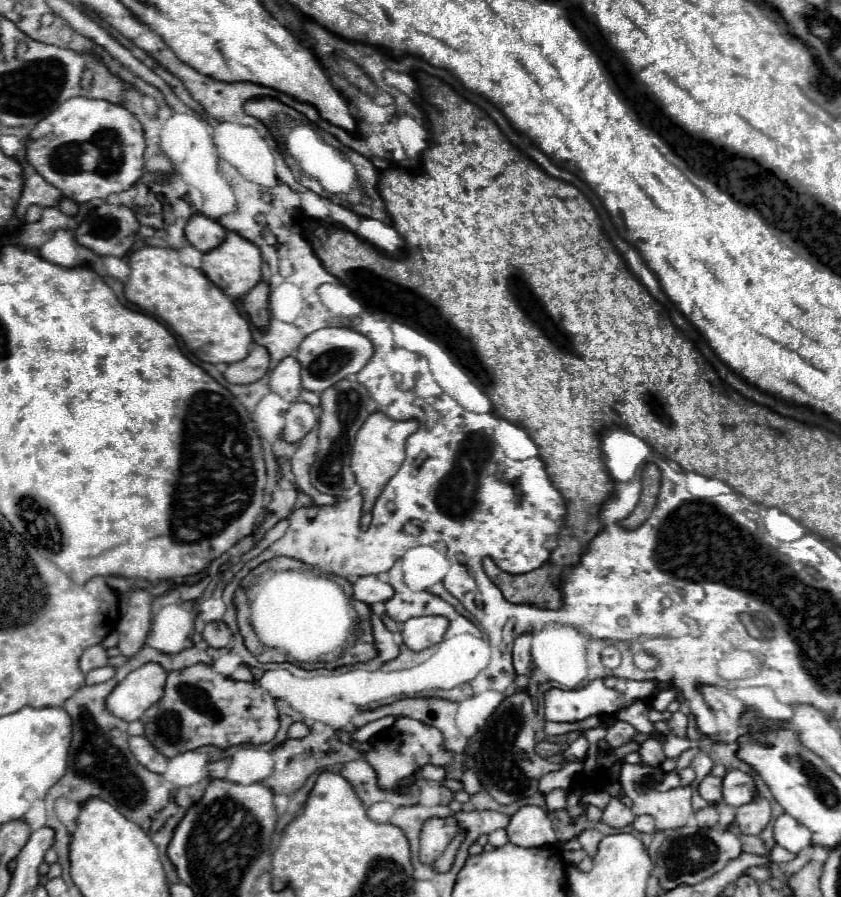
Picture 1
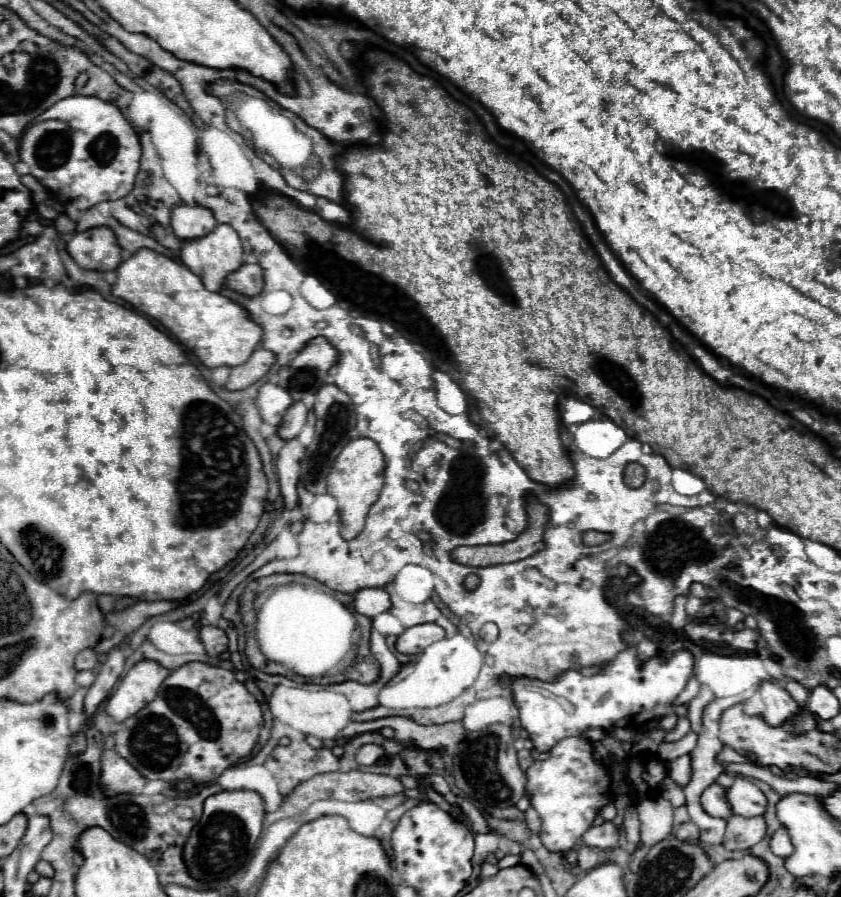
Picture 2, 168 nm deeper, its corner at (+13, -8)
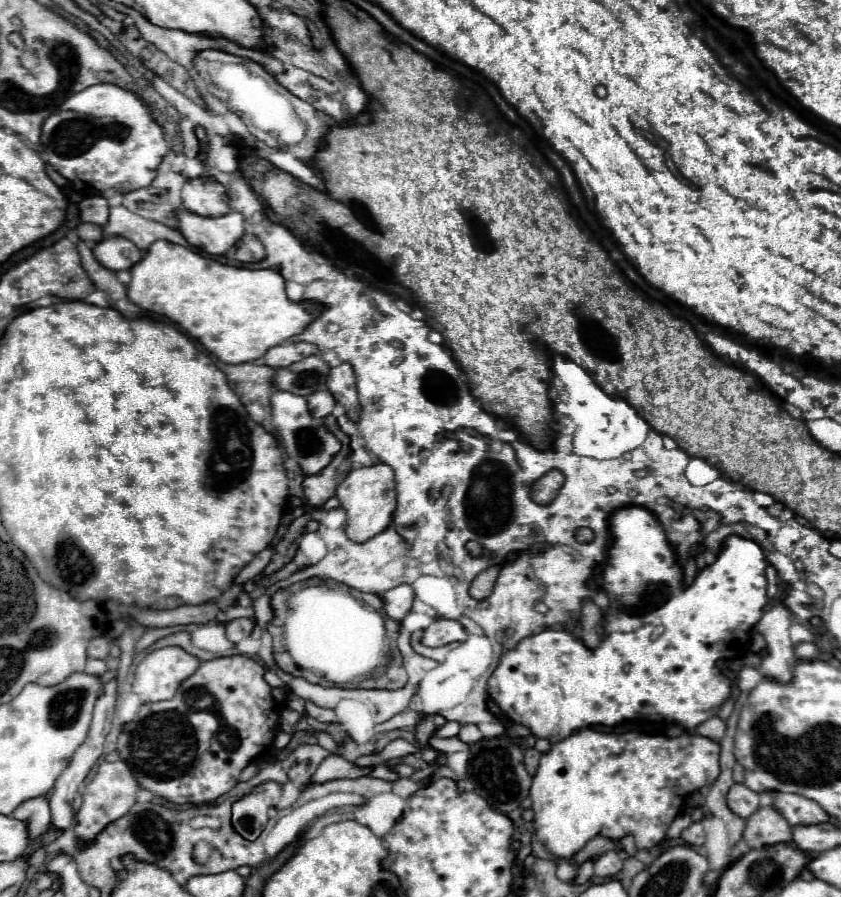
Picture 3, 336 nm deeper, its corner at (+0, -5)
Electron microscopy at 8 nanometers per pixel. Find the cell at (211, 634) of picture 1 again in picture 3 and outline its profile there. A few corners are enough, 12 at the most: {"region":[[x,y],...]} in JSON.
{"region":[[235,619],[225,625],[227,639],[239,643],[251,635],[251,619]]}

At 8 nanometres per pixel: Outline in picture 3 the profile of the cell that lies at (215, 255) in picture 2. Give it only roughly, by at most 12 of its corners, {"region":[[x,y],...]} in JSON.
{"region":[[179,211],[179,231],[207,255],[229,255],[245,237],[245,219],[233,211],[203,219]]}

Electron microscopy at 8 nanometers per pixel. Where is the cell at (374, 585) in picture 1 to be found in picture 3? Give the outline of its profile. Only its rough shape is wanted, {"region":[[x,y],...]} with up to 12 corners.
{"region":[[397,585],[381,593],[385,613],[401,621],[413,605],[413,589]]}

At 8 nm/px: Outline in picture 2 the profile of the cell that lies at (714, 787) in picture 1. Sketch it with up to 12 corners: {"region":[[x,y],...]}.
{"region":[[712,784],[702,794],[710,816],[730,818],[732,806],[726,788]]}

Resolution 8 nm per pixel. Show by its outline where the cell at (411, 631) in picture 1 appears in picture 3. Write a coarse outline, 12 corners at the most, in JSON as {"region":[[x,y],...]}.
{"region":[[439,617],[421,637],[427,647],[465,641],[459,621]]}

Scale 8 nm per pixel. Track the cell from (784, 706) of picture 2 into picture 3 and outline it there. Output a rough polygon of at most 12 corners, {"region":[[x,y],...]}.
{"region":[[781,605],[763,613],[753,631],[765,637],[769,655],[763,677],[791,681],[791,613]]}

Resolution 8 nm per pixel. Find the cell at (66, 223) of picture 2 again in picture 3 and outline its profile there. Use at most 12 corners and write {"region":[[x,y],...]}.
{"region":[[79,223],[75,233],[79,239],[97,243],[103,229],[93,223]]}

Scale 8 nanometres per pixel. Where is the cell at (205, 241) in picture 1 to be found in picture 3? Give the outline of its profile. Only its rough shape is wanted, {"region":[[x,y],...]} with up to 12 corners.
{"region":[[215,179],[187,181],[183,209],[199,217],[229,213],[227,193]]}

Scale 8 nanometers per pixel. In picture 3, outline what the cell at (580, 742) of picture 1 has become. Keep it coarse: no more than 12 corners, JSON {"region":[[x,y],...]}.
{"region":[[581,729],[543,753],[539,841],[655,847],[719,743]]}

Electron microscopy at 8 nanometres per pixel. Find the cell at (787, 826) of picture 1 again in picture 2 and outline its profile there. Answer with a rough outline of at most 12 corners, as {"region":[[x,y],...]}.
{"region":[[782,826],[774,832],[770,848],[776,856],[794,854],[788,830]]}

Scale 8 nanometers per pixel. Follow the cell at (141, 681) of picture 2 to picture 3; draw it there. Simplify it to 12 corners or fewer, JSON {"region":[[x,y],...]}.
{"region":[[181,647],[149,653],[135,671],[141,703],[171,699],[199,659]]}

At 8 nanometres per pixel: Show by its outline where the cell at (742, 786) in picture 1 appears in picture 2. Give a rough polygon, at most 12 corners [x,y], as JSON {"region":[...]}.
{"region":[[742,776],[728,788],[734,814],[762,816],[764,792]]}

